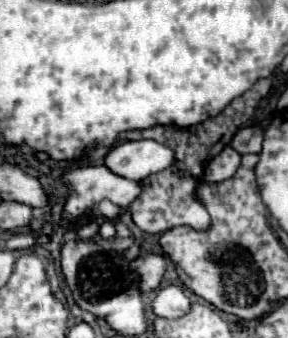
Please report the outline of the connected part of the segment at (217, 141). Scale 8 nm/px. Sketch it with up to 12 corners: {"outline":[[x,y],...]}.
{"outline":[[261,78],[219,116],[199,126],[153,126],[119,138],[175,138],[181,178],[203,180],[205,162],[231,142],[253,114]]}

